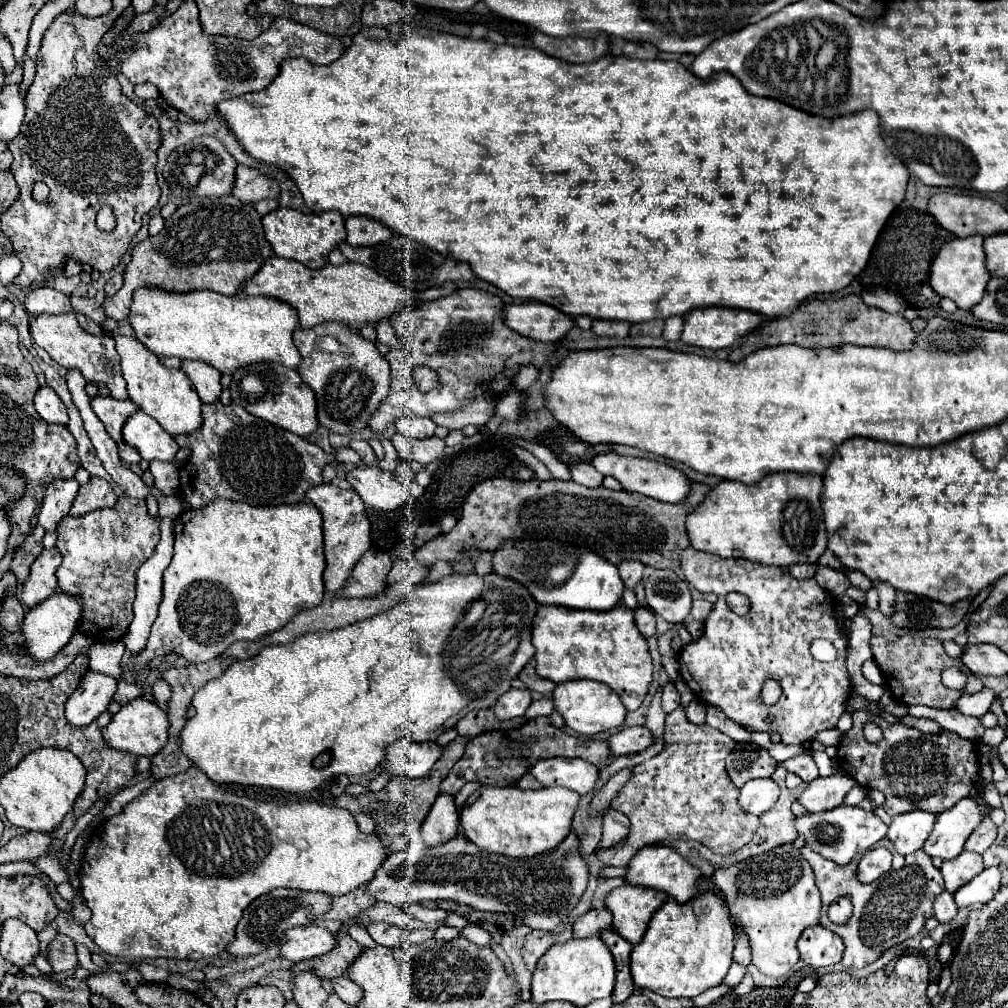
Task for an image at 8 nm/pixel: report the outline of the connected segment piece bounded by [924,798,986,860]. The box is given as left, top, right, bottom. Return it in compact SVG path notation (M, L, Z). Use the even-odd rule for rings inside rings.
M964 798L952 810L938 814L938 822L924 842L926 854L940 856L942 860L956 858L962 852L968 834L982 822L984 808L986 804L980 804L976 798Z

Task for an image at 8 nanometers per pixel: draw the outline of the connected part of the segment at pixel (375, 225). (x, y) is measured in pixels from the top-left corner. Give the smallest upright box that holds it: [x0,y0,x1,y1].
[346,216,392,246]

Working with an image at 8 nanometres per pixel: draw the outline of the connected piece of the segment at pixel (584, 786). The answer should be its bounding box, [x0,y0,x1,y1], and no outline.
[530,758,598,796]

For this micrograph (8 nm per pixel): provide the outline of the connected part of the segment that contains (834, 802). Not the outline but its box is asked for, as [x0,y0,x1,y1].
[798,772,856,812]

